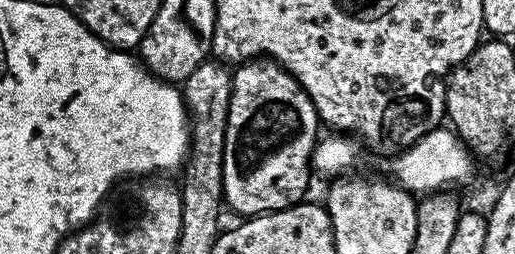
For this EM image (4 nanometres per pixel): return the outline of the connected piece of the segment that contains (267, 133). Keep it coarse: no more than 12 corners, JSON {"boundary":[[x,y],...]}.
{"boundary":[[284,66],[231,80],[223,200],[239,216],[308,197],[321,137]]}

